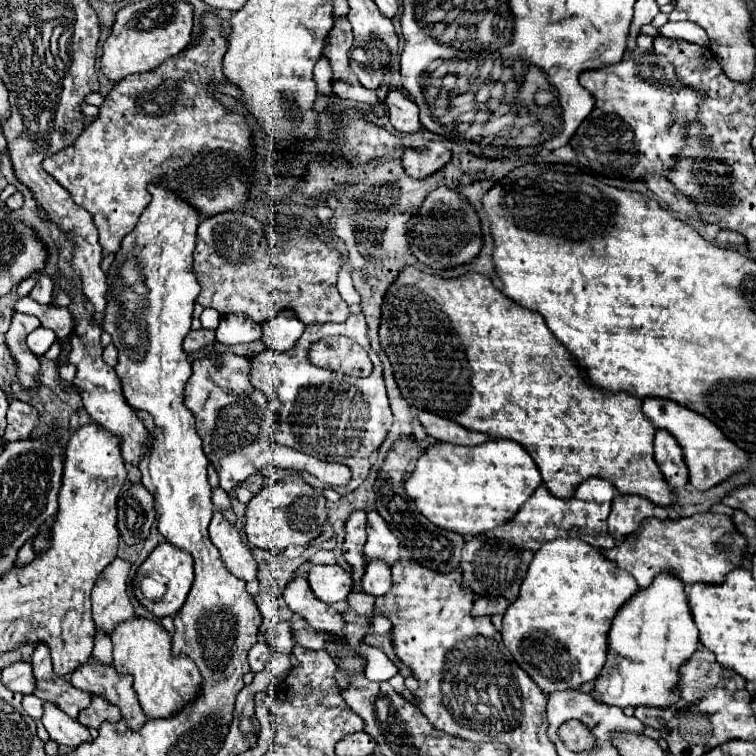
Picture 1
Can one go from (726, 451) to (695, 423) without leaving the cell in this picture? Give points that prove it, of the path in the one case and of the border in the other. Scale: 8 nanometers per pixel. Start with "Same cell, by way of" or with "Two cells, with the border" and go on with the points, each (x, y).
Same cell, by way of (730, 451)

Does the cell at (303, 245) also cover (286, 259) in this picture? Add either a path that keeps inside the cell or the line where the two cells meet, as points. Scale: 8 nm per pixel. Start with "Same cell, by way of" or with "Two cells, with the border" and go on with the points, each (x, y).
Same cell, by way of (294, 249)

